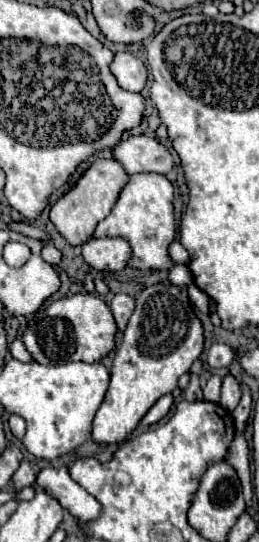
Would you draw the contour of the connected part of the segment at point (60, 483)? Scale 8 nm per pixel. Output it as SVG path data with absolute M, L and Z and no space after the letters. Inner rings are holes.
M44 467L38 473L36 483L58 499L58 503L68 509L78 523L90 523L102 515L100 501L72 481L66 467Z

